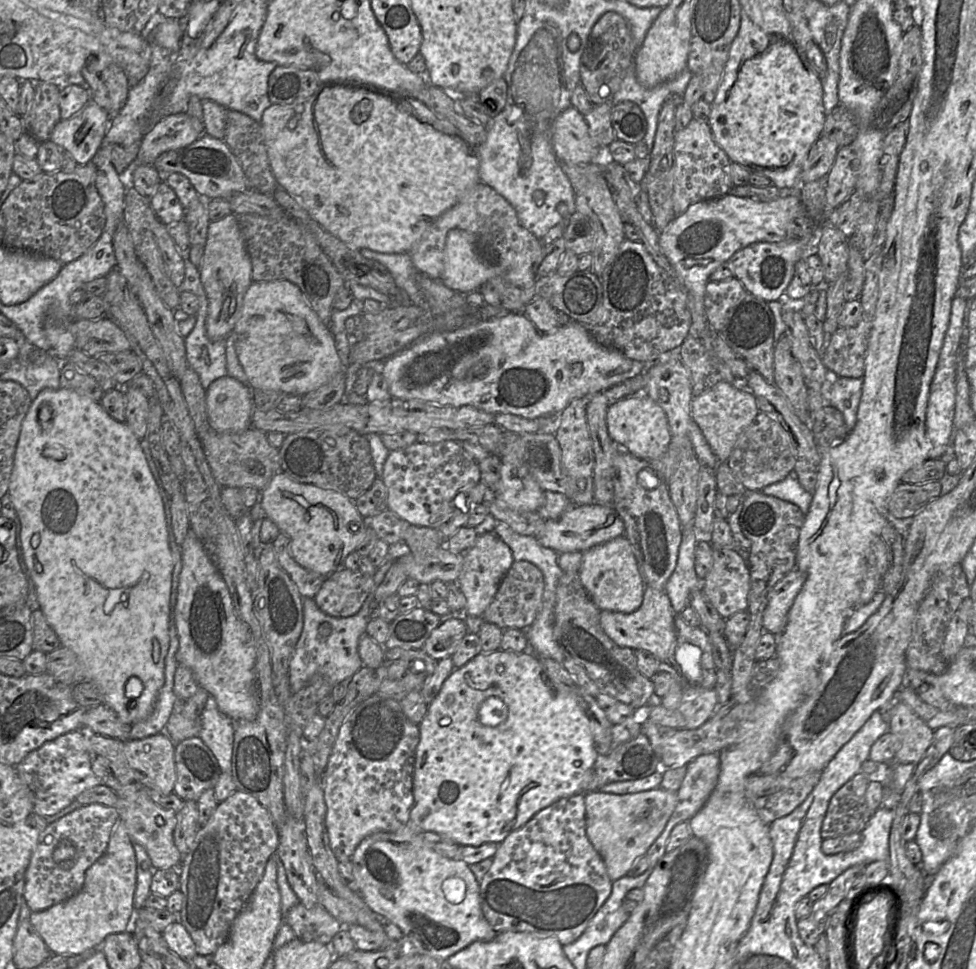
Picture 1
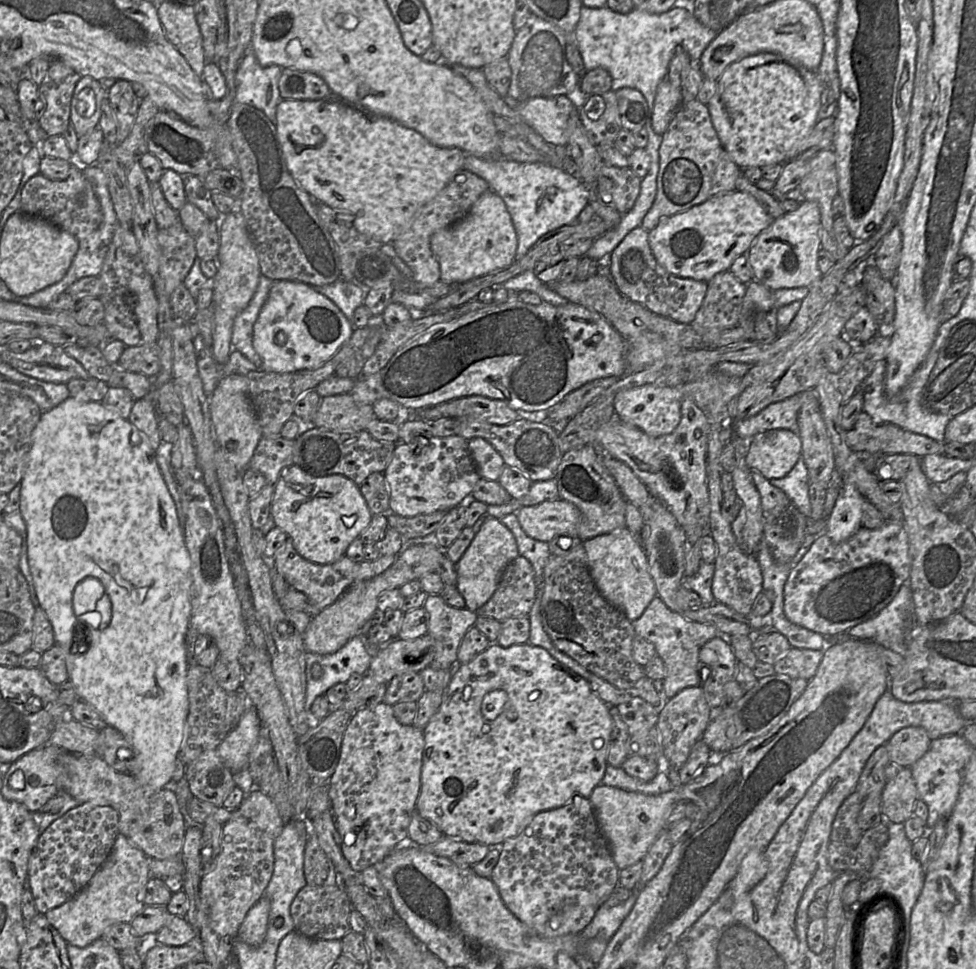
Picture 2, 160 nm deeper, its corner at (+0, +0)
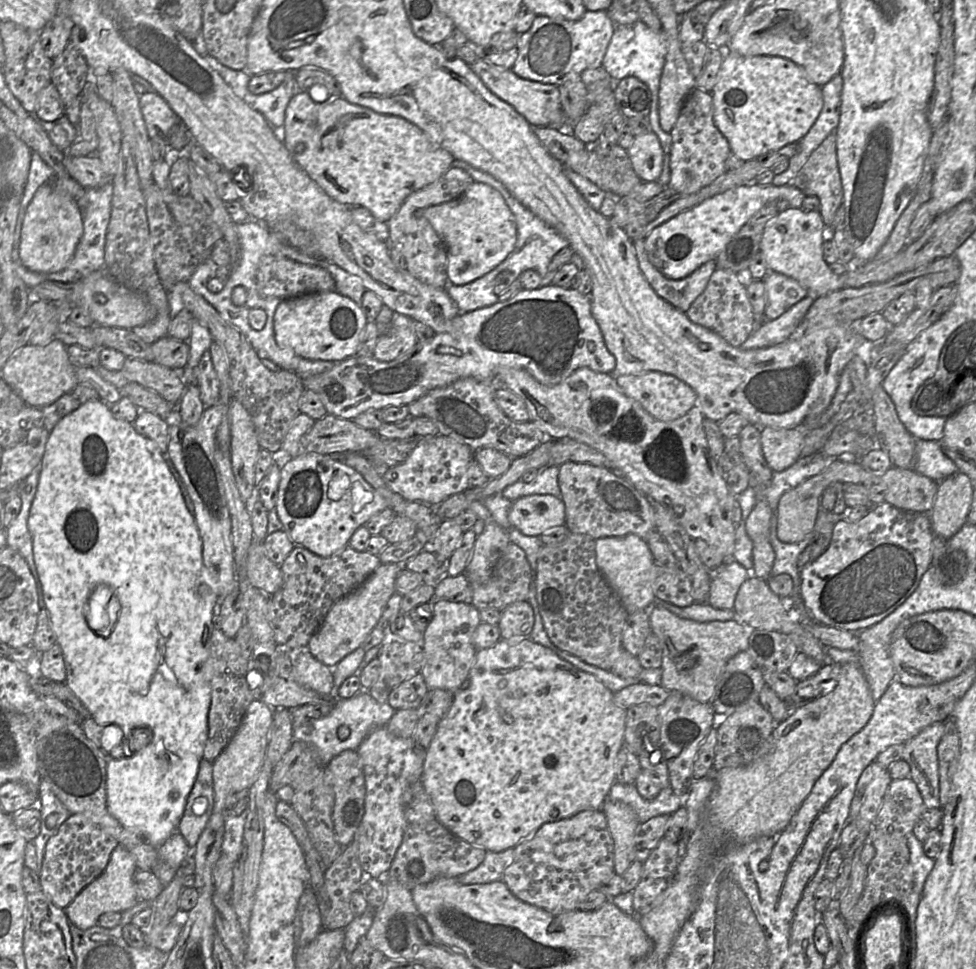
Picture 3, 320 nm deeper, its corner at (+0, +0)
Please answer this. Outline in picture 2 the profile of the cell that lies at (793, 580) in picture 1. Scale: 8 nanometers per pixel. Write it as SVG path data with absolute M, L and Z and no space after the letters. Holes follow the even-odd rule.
M886 520L878 529L861 527L856 534L849 539L834 543L827 534L816 536L816 540L805 556L792 568L784 587L784 613L787 619L801 627L824 635L826 638L838 638L847 633L852 627L861 624L882 611L896 596L901 586L909 579L911 570L911 557L909 552L909 539L903 521Z

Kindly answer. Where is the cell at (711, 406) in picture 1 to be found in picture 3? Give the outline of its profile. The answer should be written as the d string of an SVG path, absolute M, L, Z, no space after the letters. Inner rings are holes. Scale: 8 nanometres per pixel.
M651 371L643 374L622 375L616 378L626 396L637 401L652 417L660 421L673 421L684 416L697 404L696 392L675 376Z

